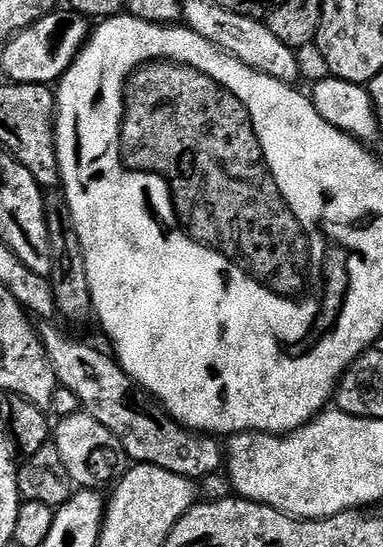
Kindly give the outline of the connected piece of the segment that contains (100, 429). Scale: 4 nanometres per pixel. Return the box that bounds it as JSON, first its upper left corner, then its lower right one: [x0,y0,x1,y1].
[53,410,129,490]

